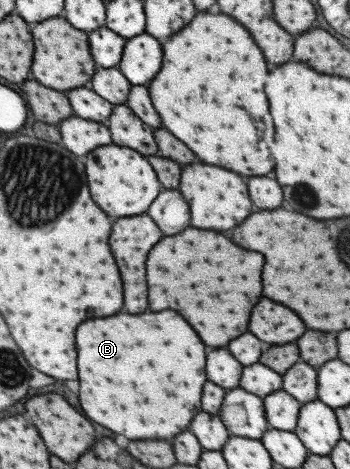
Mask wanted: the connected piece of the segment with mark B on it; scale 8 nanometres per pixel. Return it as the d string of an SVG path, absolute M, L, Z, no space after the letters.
M173 312L153 314L115 314L97 320L85 320L75 330L79 404L87 418L99 426L127 436L129 440L171 438L185 430L197 412L201 388L205 382L205 346L185 320Z

